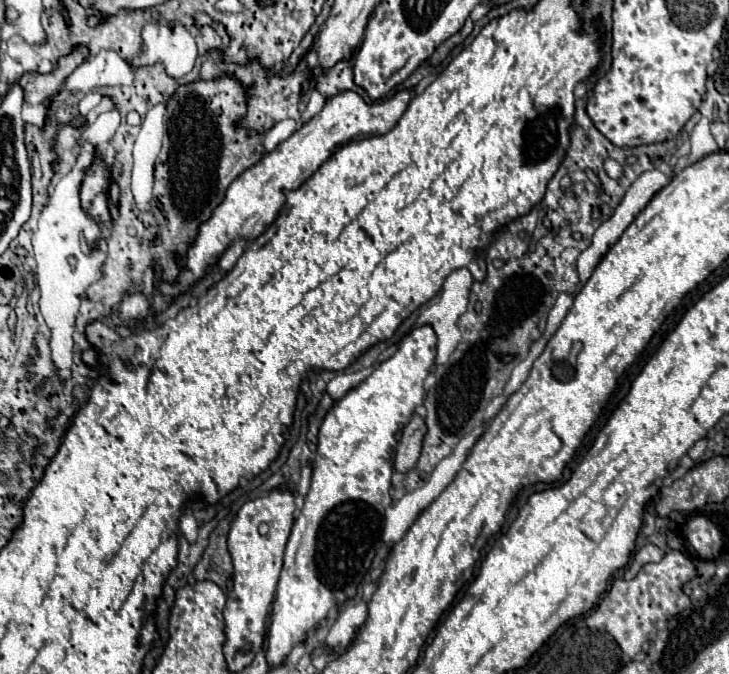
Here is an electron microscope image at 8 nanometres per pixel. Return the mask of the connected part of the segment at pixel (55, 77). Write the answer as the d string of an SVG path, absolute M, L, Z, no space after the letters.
M75 48L71 56L65 56L59 60L59 64L53 72L49 72L49 74L41 74L41 72L23 74L19 84L25 90L25 100L33 102L33 104L47 102L57 92L57 88L63 84L63 80L85 60L85 56L87 56L85 48Z

